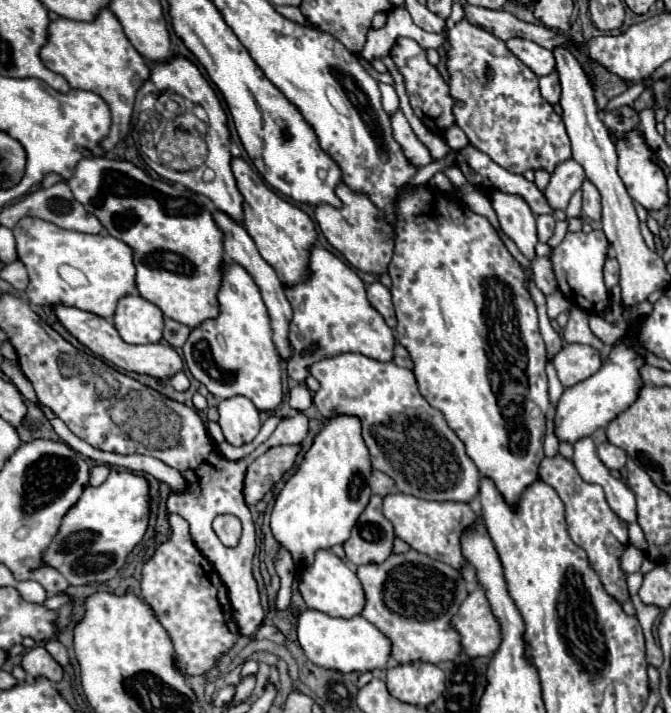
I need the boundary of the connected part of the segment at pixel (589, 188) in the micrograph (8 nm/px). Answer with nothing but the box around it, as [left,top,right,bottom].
[582,179,600,221]

